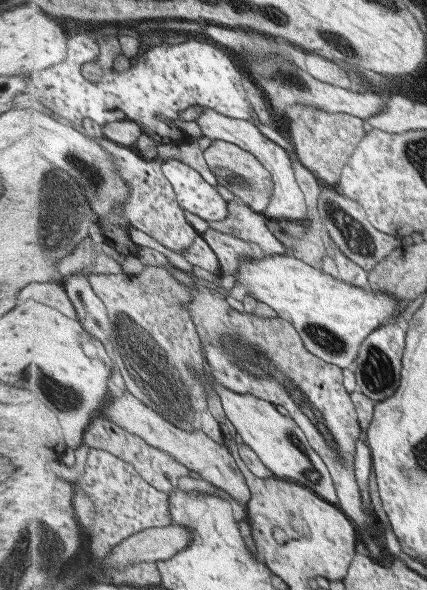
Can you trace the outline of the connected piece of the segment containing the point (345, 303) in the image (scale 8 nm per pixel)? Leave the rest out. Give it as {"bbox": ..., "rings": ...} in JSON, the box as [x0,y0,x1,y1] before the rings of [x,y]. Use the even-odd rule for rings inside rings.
{"bbox":[222,255,407,369],"rings":[[[266,255],[265,258],[249,260],[241,264],[242,269],[236,277],[234,287],[222,292],[236,300],[245,300],[245,296],[264,302],[277,312],[277,316],[292,322],[304,339],[305,346],[325,362],[350,369],[360,355],[361,345],[367,337],[387,322],[393,322],[395,317],[406,308],[407,302],[397,301],[388,291],[367,289],[355,286],[347,281],[338,280],[322,270],[317,270],[303,260],[291,255]]]}

